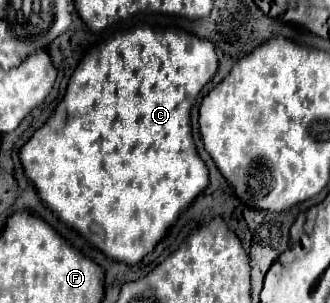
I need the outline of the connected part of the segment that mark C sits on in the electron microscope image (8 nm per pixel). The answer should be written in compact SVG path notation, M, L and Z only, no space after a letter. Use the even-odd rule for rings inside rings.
M148 26L137 27L110 38L108 42L104 42L102 46L98 46L90 54L86 54L78 62L76 70L72 72L68 88L66 88L66 94L64 94L62 102L56 106L54 114L20 148L20 162L24 166L24 174L36 186L36 192L38 192L40 200L64 224L68 224L80 236L84 236L88 242L92 242L96 248L100 248L110 260L126 262L126 264L138 264L146 254L150 254L156 248L156 244L162 240L166 230L176 222L176 218L208 186L208 168L202 162L202 158L198 156L194 140L192 140L192 132L190 132L190 110L192 110L192 104L194 104L198 92L204 88L204 84L208 84L212 80L216 68L218 68L218 60L216 60L216 52L214 52L214 46L210 44L210 40L204 40L204 38L198 38L194 34L188 34L188 32L177 29L160 30ZM92 224L100 224L106 230L106 238L104 240L100 240L100 236L92 232L92 228L90 228Z

